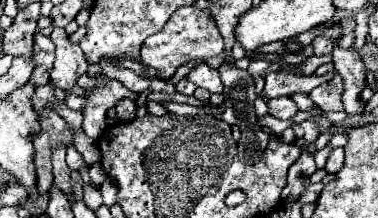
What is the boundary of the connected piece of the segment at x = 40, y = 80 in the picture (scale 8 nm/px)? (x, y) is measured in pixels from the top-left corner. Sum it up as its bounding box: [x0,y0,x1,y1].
[33,51,55,85]

